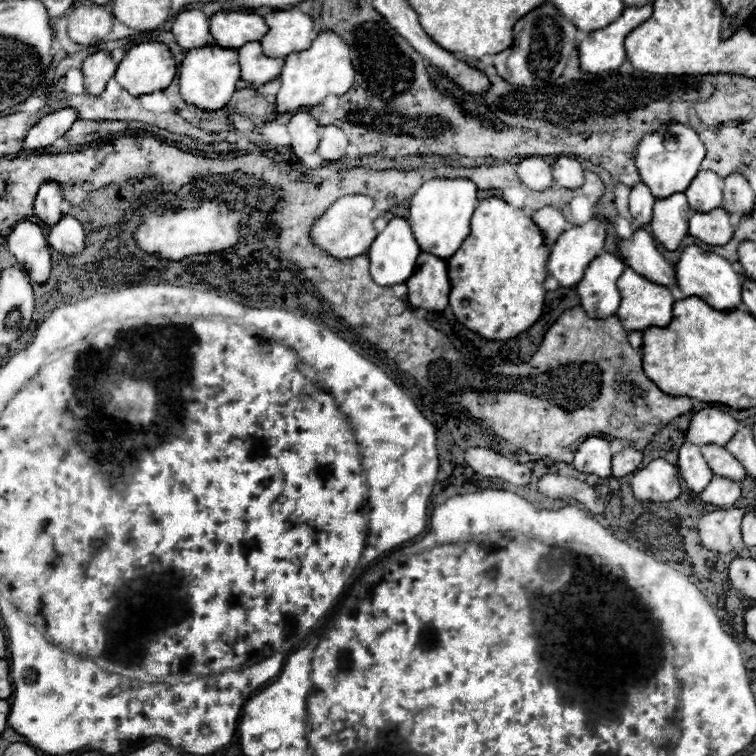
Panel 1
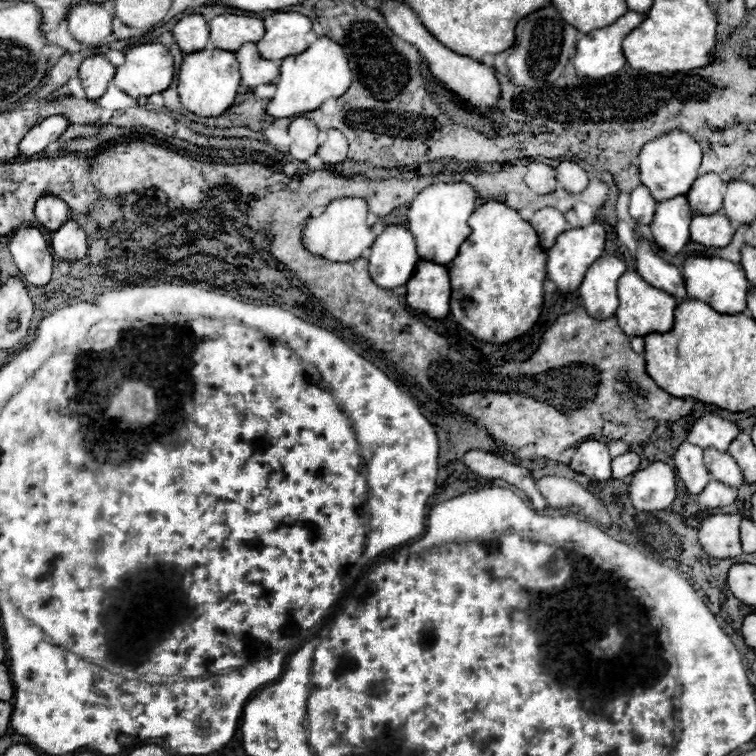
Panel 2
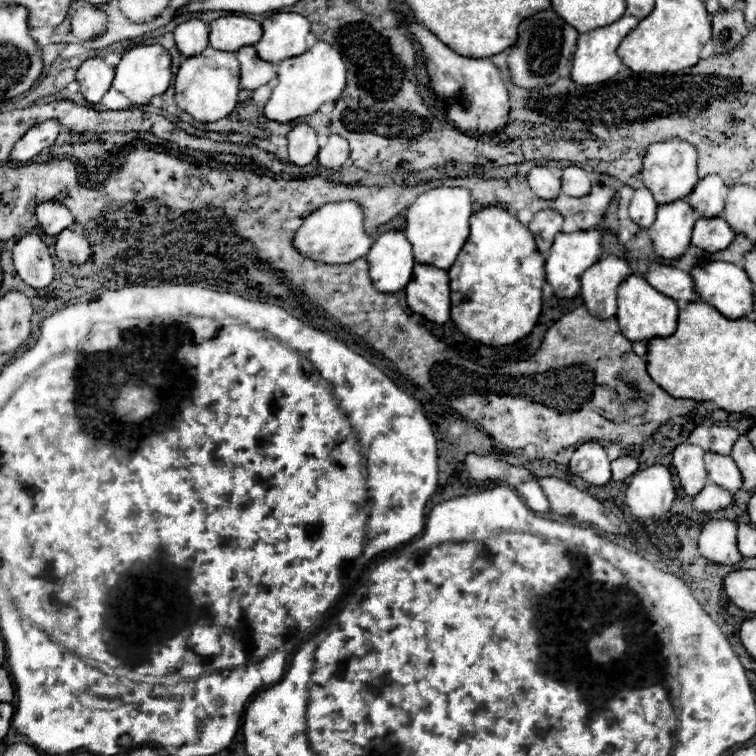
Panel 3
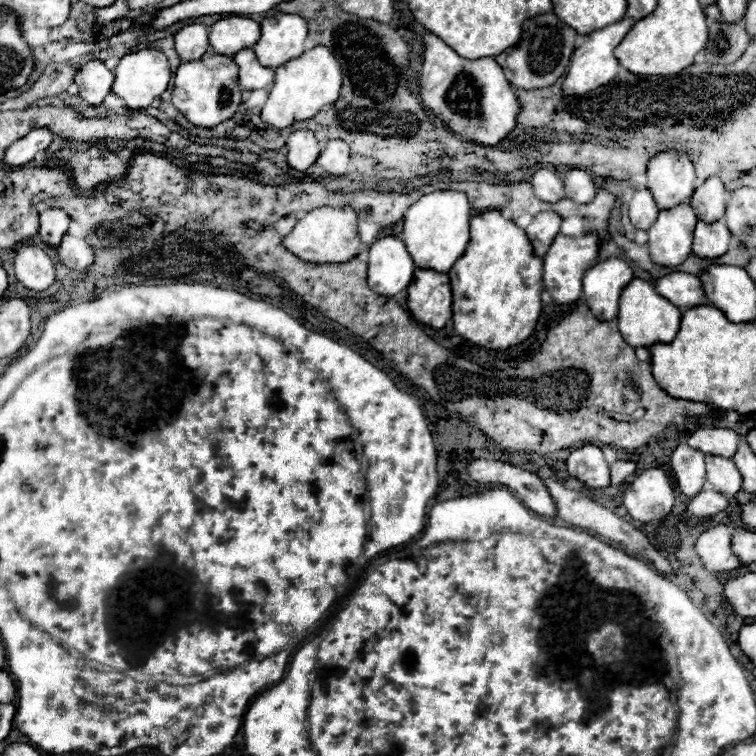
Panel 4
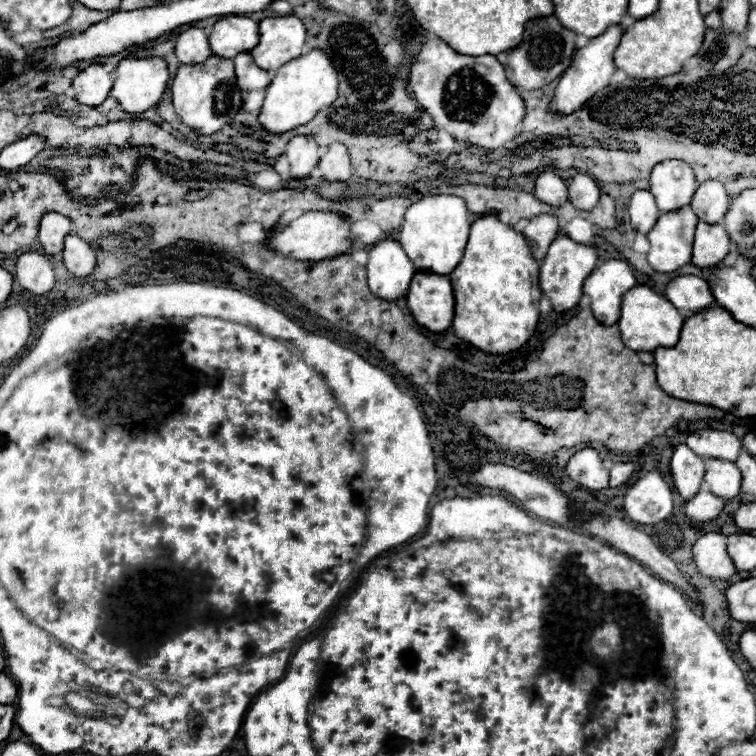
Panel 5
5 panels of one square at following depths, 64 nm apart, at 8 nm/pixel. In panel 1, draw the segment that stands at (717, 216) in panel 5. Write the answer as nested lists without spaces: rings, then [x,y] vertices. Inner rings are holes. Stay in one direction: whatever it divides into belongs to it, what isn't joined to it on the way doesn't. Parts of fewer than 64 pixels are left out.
[[[700,170],[684,194],[692,210],[710,212],[712,208],[722,206],[722,190],[724,180],[720,176],[716,176],[712,170]]]

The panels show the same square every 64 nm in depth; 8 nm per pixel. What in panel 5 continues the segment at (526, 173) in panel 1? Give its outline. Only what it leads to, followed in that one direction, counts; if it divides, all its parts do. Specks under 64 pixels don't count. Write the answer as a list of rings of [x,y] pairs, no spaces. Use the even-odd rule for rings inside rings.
[[[542,172],[536,178],[534,196],[540,202],[550,204],[552,208],[560,208],[560,206],[564,206],[568,202],[568,186],[560,176],[556,176],[552,172]]]

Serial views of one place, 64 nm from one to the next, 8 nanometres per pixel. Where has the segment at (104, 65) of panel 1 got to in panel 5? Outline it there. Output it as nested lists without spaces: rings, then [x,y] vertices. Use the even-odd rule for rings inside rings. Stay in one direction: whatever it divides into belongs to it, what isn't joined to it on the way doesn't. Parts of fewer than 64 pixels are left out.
[[[92,64],[74,76],[72,80],[74,98],[78,100],[78,104],[90,108],[100,106],[108,98],[112,84],[114,84],[114,76],[108,74],[102,64]]]

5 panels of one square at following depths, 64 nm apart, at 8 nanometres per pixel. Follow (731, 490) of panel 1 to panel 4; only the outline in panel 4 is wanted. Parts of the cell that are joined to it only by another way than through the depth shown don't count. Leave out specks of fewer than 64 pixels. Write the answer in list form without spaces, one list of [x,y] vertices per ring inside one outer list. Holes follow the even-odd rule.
[[[702,488],[700,494],[696,494],[690,504],[688,504],[688,512],[696,518],[706,518],[706,516],[714,516],[718,512],[722,512],[728,506],[728,498],[720,492],[714,492],[712,488],[706,490]]]

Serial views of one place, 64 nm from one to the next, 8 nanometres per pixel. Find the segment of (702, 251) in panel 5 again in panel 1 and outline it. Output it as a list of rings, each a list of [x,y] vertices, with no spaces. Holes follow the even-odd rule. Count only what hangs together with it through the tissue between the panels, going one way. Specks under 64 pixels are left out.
[[[716,208],[706,214],[696,212],[690,218],[688,234],[710,246],[724,246],[730,242],[734,234],[734,226],[730,222],[730,214],[724,208]]]

